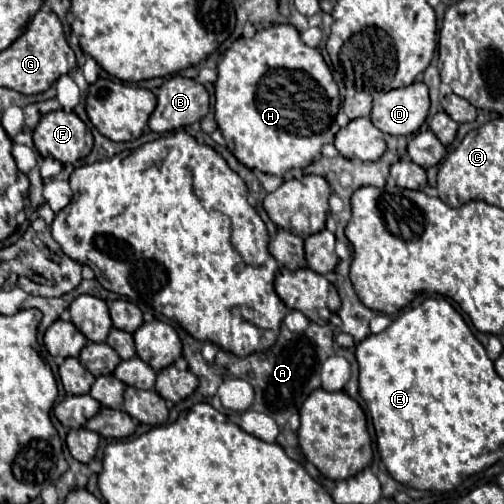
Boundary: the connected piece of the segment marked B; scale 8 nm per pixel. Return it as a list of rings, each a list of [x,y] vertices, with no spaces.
[[[176,75],[158,89],[158,105],[148,125],[156,133],[176,131],[200,121],[208,113],[208,107],[210,99],[204,85]]]

